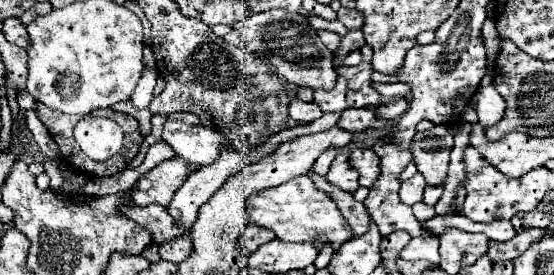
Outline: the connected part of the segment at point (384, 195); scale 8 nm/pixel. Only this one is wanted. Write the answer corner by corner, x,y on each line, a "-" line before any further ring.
382,166
382,174
370,188
364,206
384,236
392,234
394,230
406,230
412,236
418,236
422,232
422,224
414,218
412,208
402,204
398,190
398,174
394,174
388,166

